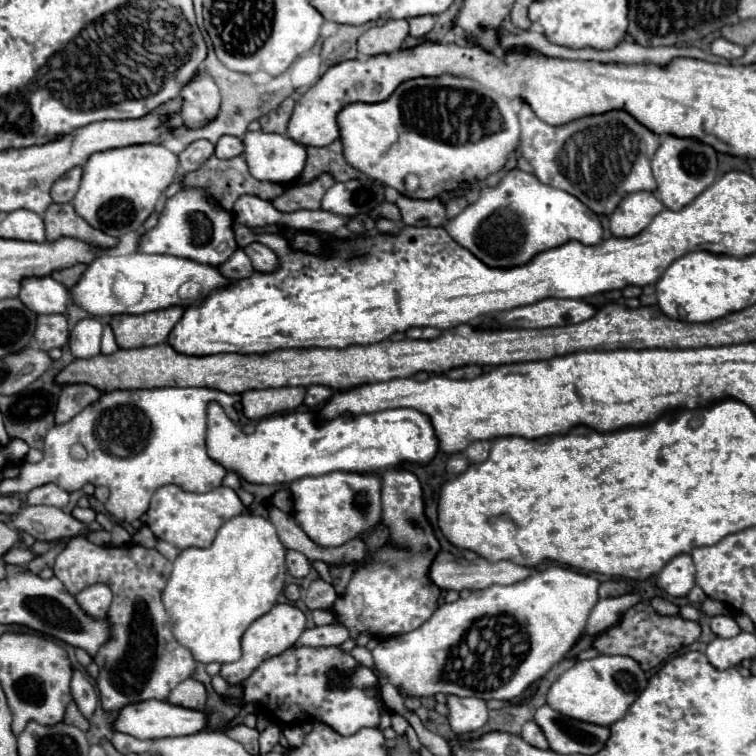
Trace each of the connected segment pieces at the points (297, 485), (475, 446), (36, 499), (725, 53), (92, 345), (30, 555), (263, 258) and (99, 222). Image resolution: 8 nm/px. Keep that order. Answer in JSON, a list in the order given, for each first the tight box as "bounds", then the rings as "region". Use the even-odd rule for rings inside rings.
[{"bounds":[291,472,381,546],"region":[[[331,472],[315,478],[299,478],[291,486],[293,518],[319,546],[341,546],[361,532],[377,526],[381,516],[381,480],[373,474]]]},{"bounds":[465,440,491,462],"region":[[[485,440],[485,442],[473,442],[471,446],[467,446],[465,456],[467,456],[469,462],[485,462],[485,458],[489,456],[489,448],[491,448],[489,440]]]},{"bounds":[27,484,69,508],"region":[[[45,484],[45,486],[33,488],[27,494],[27,504],[45,504],[45,506],[65,508],[69,504],[69,494],[61,490],[57,484]]]},{"bounds":[711,38,745,60],"region":[[[717,38],[713,44],[711,44],[711,52],[715,56],[721,56],[721,58],[727,58],[727,60],[733,60],[733,58],[741,58],[745,54],[745,48],[739,46],[739,44],[733,44],[725,38]]]},{"bounds":[69,318,103,358],"region":[[[85,318],[75,324],[69,334],[69,348],[75,358],[93,358],[99,354],[103,326],[97,318]]]},{"bounds":[3,548,37,566],"region":[[[11,548],[5,556],[3,556],[3,560],[7,562],[7,564],[21,564],[21,566],[27,566],[33,558],[35,558],[37,554],[33,552],[33,550],[25,550],[25,548]]]},{"bounds":[243,242,279,272],"region":[[[251,242],[243,250],[249,256],[249,260],[251,260],[251,264],[253,264],[253,268],[257,272],[273,272],[277,268],[277,264],[279,264],[279,260],[273,254],[273,250],[269,250],[261,242]]]},{"bounds":[73,144,179,238],"region":[[[131,144],[95,152],[83,166],[83,180],[73,198],[73,208],[93,228],[121,238],[127,232],[141,230],[177,172],[179,158],[159,144]]]}]

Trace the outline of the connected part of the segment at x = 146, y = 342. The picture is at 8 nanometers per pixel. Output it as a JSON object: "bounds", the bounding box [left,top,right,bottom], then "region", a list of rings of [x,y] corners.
{"bounds":[111,306,185,348],"region":[[[171,306],[165,310],[155,310],[149,314],[119,314],[111,318],[111,328],[119,348],[137,348],[137,346],[155,346],[167,342],[173,326],[181,320],[185,308]]]}

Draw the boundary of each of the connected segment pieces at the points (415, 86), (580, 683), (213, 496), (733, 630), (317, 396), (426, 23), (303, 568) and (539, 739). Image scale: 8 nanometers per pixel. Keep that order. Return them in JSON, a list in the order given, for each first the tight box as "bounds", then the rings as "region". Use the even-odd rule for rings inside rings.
[{"bounds":[337,74,519,198],"region":[[[453,74],[401,82],[385,102],[353,102],[339,110],[337,126],[343,156],[353,168],[411,198],[433,198],[445,190],[457,190],[461,182],[485,180],[487,174],[501,170],[509,154],[519,146],[519,120],[511,102],[507,98],[497,98],[493,90],[481,86],[477,80]],[[409,174],[419,178],[417,192],[407,192],[405,188],[405,178]]]},{"bounds":[547,656,647,726],"region":[[[597,656],[593,660],[579,660],[563,672],[547,692],[547,704],[559,714],[581,722],[611,726],[621,720],[627,708],[639,698],[647,686],[647,676],[641,666],[629,656]]]},{"bounds":[147,486,243,548],"region":[[[161,486],[151,498],[151,506],[147,510],[147,526],[153,530],[155,538],[167,540],[169,544],[177,548],[207,548],[217,530],[223,522],[243,512],[243,504],[235,490],[227,486],[219,486],[217,490],[197,494],[197,492],[185,492],[181,486]]]},{"bounds":[711,616,741,638],"region":[[[713,616],[711,618],[711,630],[721,638],[731,638],[741,632],[737,622],[731,616]]]},{"bounds":[305,386,333,408],"region":[[[309,386],[307,396],[305,396],[305,406],[315,408],[315,406],[323,404],[325,400],[329,400],[331,394],[333,394],[333,390],[327,386]]]},{"bounds":[409,16,435,38],"region":[[[417,16],[417,18],[411,18],[409,20],[411,36],[413,38],[425,38],[433,30],[433,24],[435,24],[435,18],[433,16]]]},{"bounds":[287,550,311,578],"region":[[[287,550],[287,570],[295,578],[305,578],[311,570],[311,562],[297,550]]]},{"bounds":[521,722,549,750],"region":[[[527,722],[527,724],[523,726],[521,736],[523,736],[525,742],[529,742],[529,744],[535,746],[535,748],[541,748],[541,750],[547,750],[547,748],[549,748],[549,746],[547,746],[547,738],[543,736],[541,728],[539,728],[535,722]]]}]

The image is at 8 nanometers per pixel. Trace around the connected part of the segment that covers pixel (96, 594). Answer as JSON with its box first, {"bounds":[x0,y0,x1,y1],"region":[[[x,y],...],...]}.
{"bounds":[75,584,111,618],"region":[[[95,584],[89,586],[85,590],[81,590],[75,600],[77,604],[85,610],[85,614],[89,614],[91,618],[105,618],[107,610],[111,606],[111,590],[105,584]]]}

